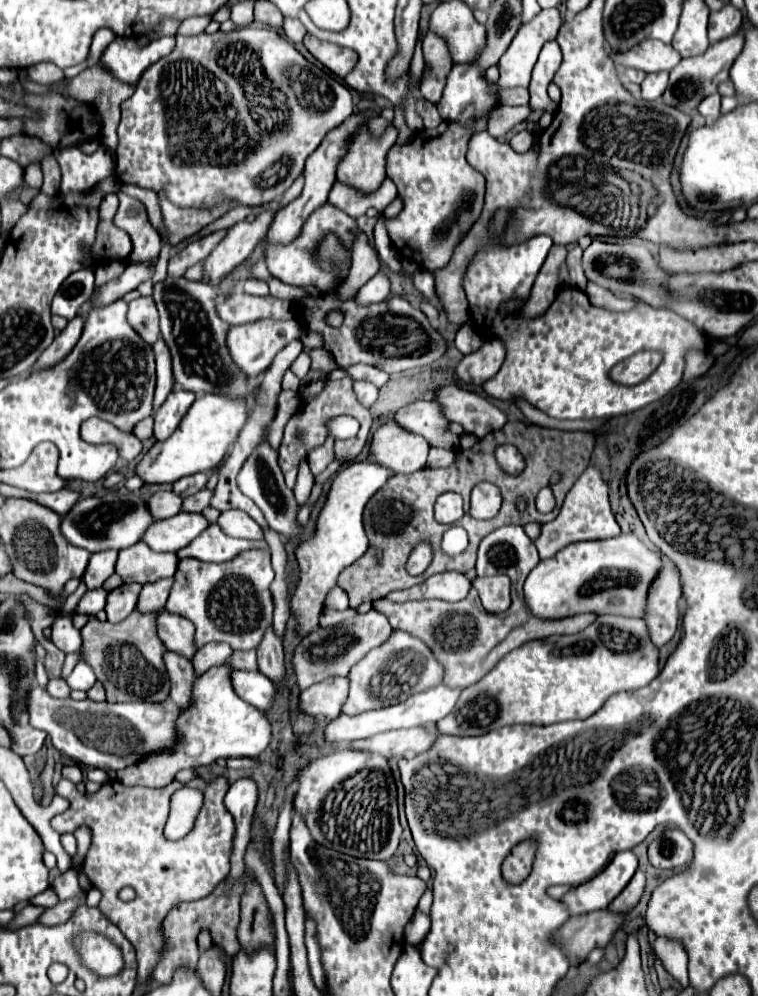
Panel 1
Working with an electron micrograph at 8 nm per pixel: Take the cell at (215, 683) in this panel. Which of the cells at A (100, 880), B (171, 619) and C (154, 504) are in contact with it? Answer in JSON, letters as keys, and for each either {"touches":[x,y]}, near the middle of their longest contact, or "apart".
{"A":{"touches":[142,785]},"B":"apart","C":"apart"}

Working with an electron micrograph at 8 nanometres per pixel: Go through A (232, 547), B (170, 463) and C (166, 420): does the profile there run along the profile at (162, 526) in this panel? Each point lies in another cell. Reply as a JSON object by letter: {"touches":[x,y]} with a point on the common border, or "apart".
{"A":{"touches":[195,538]},"B":"apart","C":"apart"}

